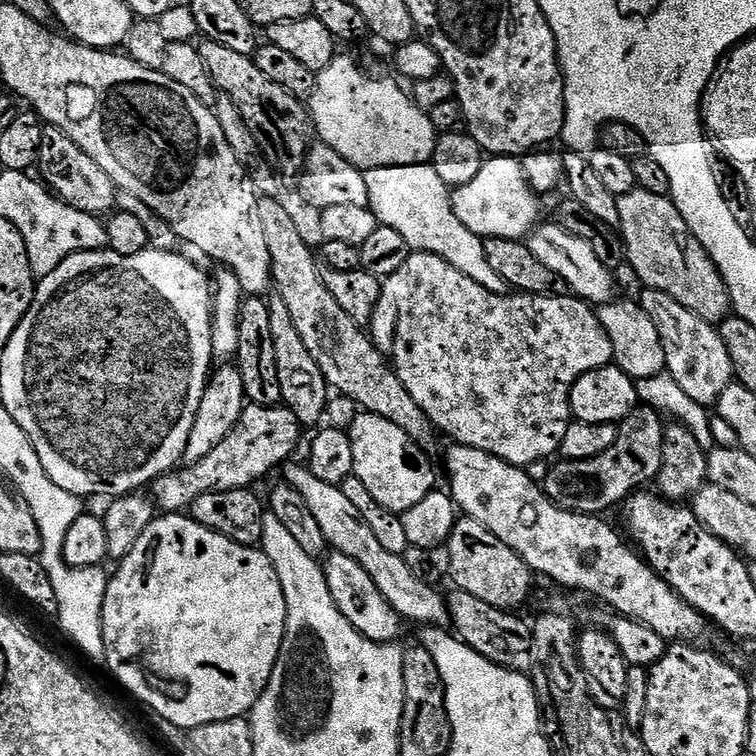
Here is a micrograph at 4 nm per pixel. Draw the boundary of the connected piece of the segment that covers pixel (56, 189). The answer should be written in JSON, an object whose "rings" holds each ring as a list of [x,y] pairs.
{"rings":[[[45,127],[38,146],[36,163],[39,179],[60,199],[74,205],[78,210],[93,214],[101,214],[100,212],[108,214],[117,207],[118,189],[106,174],[106,170],[102,170],[102,166],[98,166],[98,162],[94,162],[94,158],[90,158],[90,154],[82,151],[63,128]]]}

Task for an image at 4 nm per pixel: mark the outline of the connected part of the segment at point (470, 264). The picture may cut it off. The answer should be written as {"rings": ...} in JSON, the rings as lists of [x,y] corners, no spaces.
{"rings":[[[435,166],[369,168],[363,173],[369,208],[383,227],[398,230],[411,251],[432,252],[491,293],[509,295],[510,285],[493,268],[483,237],[470,232],[456,216],[450,188],[438,176]]]}

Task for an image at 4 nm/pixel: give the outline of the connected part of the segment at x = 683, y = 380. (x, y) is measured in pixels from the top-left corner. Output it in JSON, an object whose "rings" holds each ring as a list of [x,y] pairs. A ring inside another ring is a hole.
{"rings":[[[656,306],[651,307],[648,312],[659,332],[660,340],[663,342],[667,373],[692,400],[704,407],[715,405],[720,393],[728,385],[728,381],[735,377],[733,362],[726,349],[726,344],[720,336],[719,329],[695,314],[692,319],[692,332],[696,332],[696,336],[692,336],[692,340],[696,340],[696,344],[688,344],[688,348],[678,350],[676,340],[688,340],[688,332],[680,332],[680,328],[676,328],[676,332],[672,332],[672,328],[664,328],[664,320],[660,320],[660,316],[656,316]]]}

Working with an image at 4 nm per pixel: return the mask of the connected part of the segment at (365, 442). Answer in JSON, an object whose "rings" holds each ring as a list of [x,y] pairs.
{"rings":[[[360,414],[350,427],[354,450],[353,473],[374,494],[374,502],[386,506],[390,511],[402,514],[410,506],[418,506],[426,494],[436,487],[436,472],[432,469],[429,453],[412,441],[402,426],[394,426],[381,416]]]}

